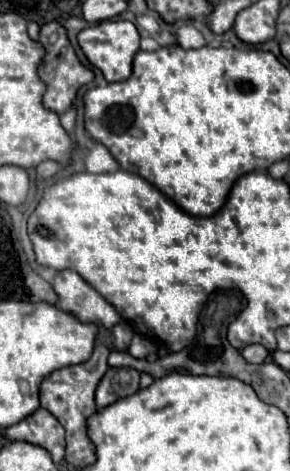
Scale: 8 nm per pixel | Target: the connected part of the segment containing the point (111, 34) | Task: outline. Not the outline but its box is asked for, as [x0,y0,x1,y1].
[77,20,141,82]

